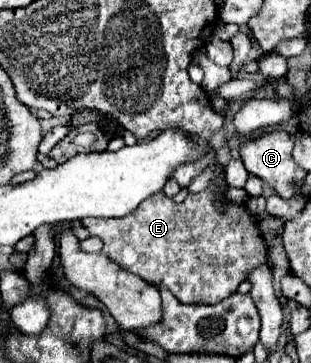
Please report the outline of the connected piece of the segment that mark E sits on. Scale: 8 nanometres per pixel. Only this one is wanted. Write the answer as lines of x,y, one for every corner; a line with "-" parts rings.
158,191
142,201
142,205
138,205
138,209
126,217
86,217
82,219
82,223
90,231
90,235
104,241
102,253
106,253
106,257
110,257
122,269
142,277
150,285
166,285
180,303
216,305
230,297
238,289
238,285
246,281
250,269
266,263
266,243
250,211
244,205
230,205
228,211
220,213
216,209
216,197
212,195
212,191
188,193
186,201
180,205

